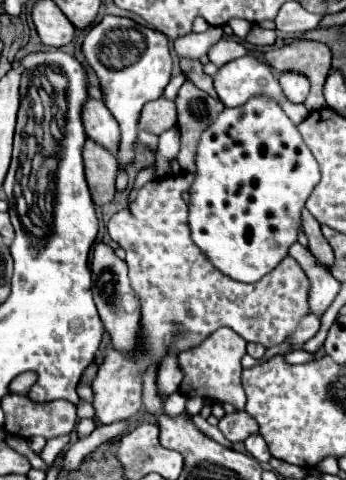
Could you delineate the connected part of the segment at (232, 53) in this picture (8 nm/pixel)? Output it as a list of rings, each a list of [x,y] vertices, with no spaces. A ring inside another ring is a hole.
[[[221,39],[217,45],[211,47],[211,51],[209,51],[209,61],[211,61],[213,65],[217,65],[217,67],[223,67],[225,63],[229,63],[229,61],[233,61],[233,59],[239,59],[239,57],[243,57],[245,53],[247,53],[247,49],[245,49],[241,43]]]

